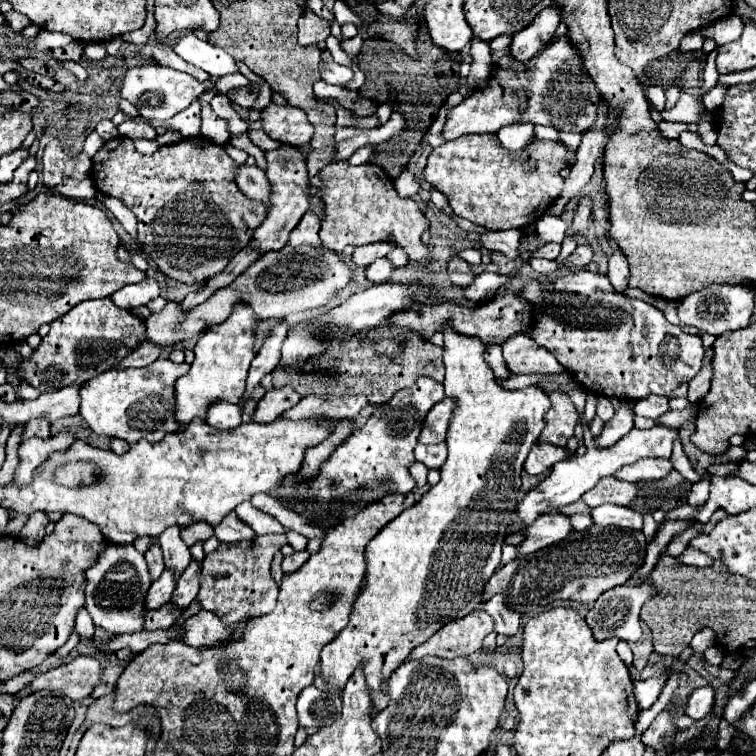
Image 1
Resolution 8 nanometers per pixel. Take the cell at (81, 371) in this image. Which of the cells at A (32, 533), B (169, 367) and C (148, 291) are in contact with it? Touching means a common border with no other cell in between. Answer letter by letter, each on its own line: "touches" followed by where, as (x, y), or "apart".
A: apart
B: touches (97, 375)
C: touches (119, 305)

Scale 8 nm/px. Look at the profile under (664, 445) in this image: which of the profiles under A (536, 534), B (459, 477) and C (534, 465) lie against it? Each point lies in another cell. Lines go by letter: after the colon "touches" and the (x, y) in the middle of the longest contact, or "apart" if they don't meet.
A: touches (538, 517)
B: touches (518, 502)
C: touches (558, 461)

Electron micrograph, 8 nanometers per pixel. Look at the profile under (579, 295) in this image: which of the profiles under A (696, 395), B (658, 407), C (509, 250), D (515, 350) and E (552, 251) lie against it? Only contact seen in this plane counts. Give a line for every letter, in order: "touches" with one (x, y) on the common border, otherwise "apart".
A: touches (701, 365)
B: touches (649, 395)
C: apart
D: touches (547, 350)
E: apart

